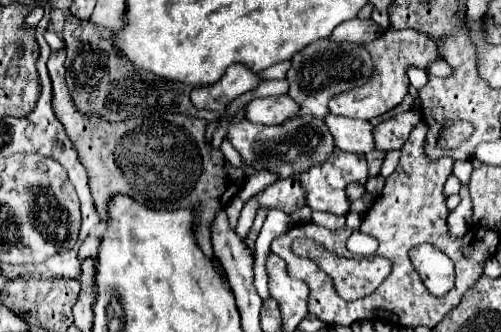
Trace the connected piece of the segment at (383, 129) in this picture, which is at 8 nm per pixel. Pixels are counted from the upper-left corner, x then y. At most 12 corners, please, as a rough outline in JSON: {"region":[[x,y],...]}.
{"region":[[407,110],[375,126],[380,151],[400,149],[421,122],[419,110]]}

